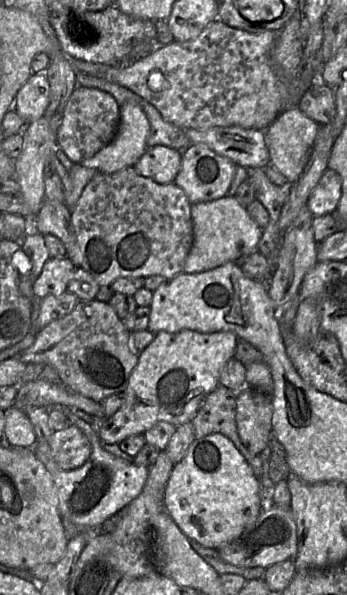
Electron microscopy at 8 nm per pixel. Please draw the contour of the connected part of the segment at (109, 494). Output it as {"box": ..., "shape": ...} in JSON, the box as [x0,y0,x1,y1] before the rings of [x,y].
{"box":[32,411,149,527],"shape":[[[71,411],[64,412],[82,428],[91,444],[91,455],[81,467],[74,470],[62,470],[52,457],[46,442],[36,441],[32,448],[35,456],[51,474],[57,488],[58,509],[63,517],[68,517],[82,527],[97,527],[125,508],[143,490],[149,474],[148,467],[137,466],[120,459],[104,450],[98,434],[90,424],[80,419]]]}

